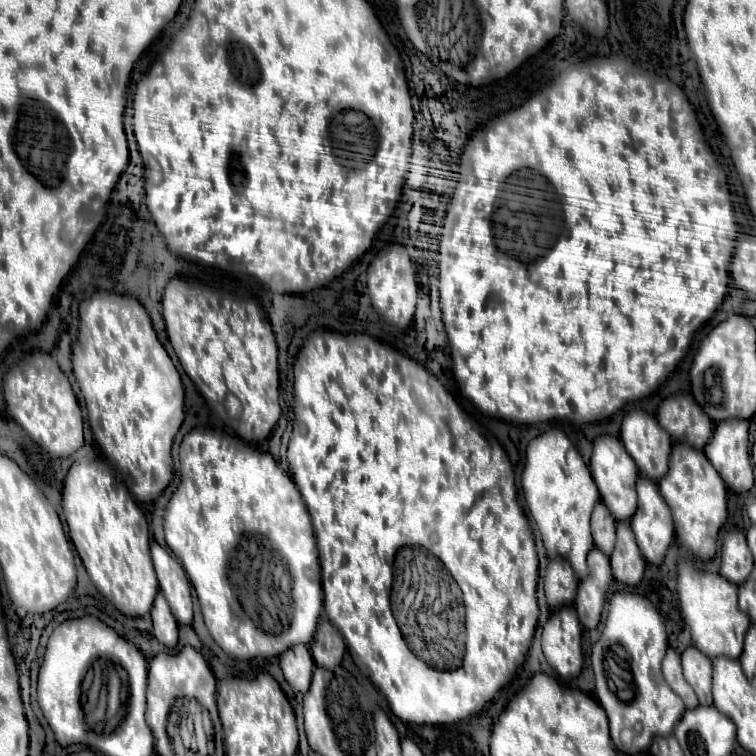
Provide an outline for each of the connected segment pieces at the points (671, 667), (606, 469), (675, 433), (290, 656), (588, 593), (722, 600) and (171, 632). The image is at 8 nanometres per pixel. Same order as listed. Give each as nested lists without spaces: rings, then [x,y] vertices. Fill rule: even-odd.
[[[668,648],[666,652],[666,658],[662,662],[662,672],[664,672],[664,678],[668,682],[668,686],[684,700],[684,706],[688,710],[696,708],[698,706],[698,700],[696,700],[696,694],[692,692],[692,686],[684,680],[682,676],[682,668],[680,668],[680,654],[676,654],[672,648]]]
[[[600,436],[594,442],[594,452],[592,452],[592,462],[590,462],[592,478],[600,490],[602,502],[608,506],[610,514],[614,516],[616,522],[630,522],[634,512],[636,512],[636,464],[632,464],[632,458],[628,452],[624,452],[624,446],[620,444],[618,438],[612,436]]]
[[[676,394],[666,398],[660,404],[656,418],[676,444],[682,442],[696,450],[704,450],[712,438],[714,424],[708,420],[708,416],[704,416],[702,408],[692,400],[690,394]]]
[[[300,644],[296,648],[288,648],[280,656],[280,668],[294,692],[302,692],[302,694],[308,692],[308,684],[312,680],[312,668],[314,668],[308,646]]]
[[[592,548],[592,552],[588,554],[588,568],[590,576],[588,580],[580,582],[574,608],[580,624],[586,630],[594,630],[600,624],[600,616],[608,596],[608,586],[612,582],[610,558],[604,556],[598,548]]]
[[[694,562],[678,564],[678,596],[682,606],[682,616],[692,630],[694,646],[710,660],[726,656],[740,658],[744,650],[744,636],[750,628],[750,620],[738,608],[738,586],[722,578],[720,574],[702,572]]]
[[[160,594],[156,596],[150,616],[152,616],[152,626],[154,626],[152,628],[154,638],[164,646],[170,646],[170,648],[176,646],[176,642],[178,642],[178,624],[174,620],[164,596],[160,596]]]

